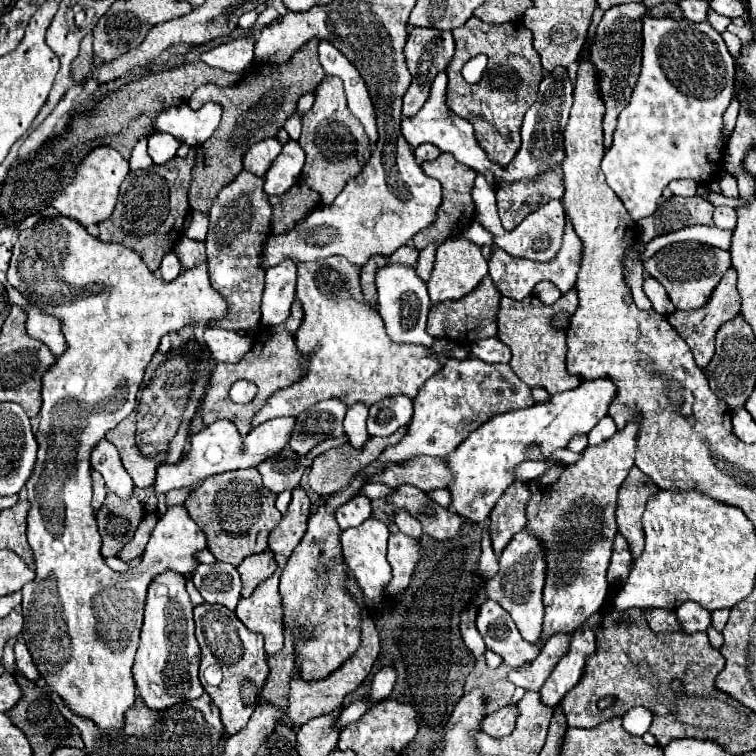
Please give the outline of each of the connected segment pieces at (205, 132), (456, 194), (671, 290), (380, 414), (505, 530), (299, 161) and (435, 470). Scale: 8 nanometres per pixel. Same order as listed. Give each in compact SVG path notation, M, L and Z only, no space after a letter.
M207 103L199 111L193 111L189 105L169 107L161 115L157 115L153 131L166 131L166 133L170 133L185 145L189 145L189 147L199 147L217 129L219 119L221 119L221 107L217 103Z
M441 153L437 159L433 161L425 161L421 163L421 169L437 179L441 185L443 185L443 201L439 205L439 211L437 211L437 217L433 221L433 225L429 229L423 229L421 233L417 233L413 237L413 243L415 247L421 251L423 247L427 247L429 243L433 241L447 241L451 237L461 237L463 231L471 225L473 221L473 199L471 199L471 187L473 187L473 181L475 181L475 171L469 169L467 165L461 165L455 161L455 157L451 153Z
M685 241L661 249L643 267L653 279L657 279L665 287L675 309L691 311L707 303L713 289L717 287L717 281L721 281L721 277L731 267L731 261L729 261L729 251L723 251L713 245L697 243L697 241Z
M397 395L385 401L375 403L369 409L367 417L367 433L369 437L389 437L399 427L409 425L413 413L413 403L409 397Z
M515 481L493 507L493 513L489 515L489 535L495 555L501 555L505 545L511 541L511 537L527 525L527 515L525 515L527 501L529 501L527 483Z
M289 141L283 145L283 151L277 155L273 165L265 175L263 189L267 193L283 193L287 191L297 177L300 177L305 163L305 153L297 141Z
M427 455L415 457L413 461L409 461L409 465L391 465L385 469L385 473L371 479L371 483L385 483L389 487L413 485L421 491L447 487L449 481L453 481L453 475L445 467L445 461Z

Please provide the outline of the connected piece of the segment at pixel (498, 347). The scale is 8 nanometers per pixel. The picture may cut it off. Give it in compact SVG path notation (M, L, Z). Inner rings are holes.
M481 339L471 345L471 353L485 363L509 363L511 361L511 349L507 349L507 345L501 343L499 339Z

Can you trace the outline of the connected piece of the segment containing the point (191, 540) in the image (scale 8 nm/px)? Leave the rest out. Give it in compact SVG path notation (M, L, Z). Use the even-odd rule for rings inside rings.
M63 215L55 217L55 219L45 219L43 223L35 225L33 229L27 229L27 231L23 231L19 235L19 241L13 247L13 255L11 255L11 263L9 263L9 271L7 271L7 281L25 299L29 299L33 305L37 305L39 309L43 309L43 311L47 311L47 313L51 313L51 315L55 315L55 317L59 317L63 321L65 335L67 335L65 339L67 339L67 345L69 345L69 349L57 359L57 363L43 375L43 407L41 407L41 413L39 413L39 429L35 433L37 443L39 443L37 465L33 467L33 477L29 477L29 481L25 485L27 493L29 493L29 503L31 503L29 517L27 517L27 539L29 539L29 545L31 545L33 555L35 555L37 575L35 575L35 579L31 583L27 583L21 589L21 593L23 593L21 613L25 615L25 625L23 625L23 631L21 631L21 639L25 641L25 645L27 645L27 649L29 649L29 653L31 653L31 657L33 657L39 673L41 673L41 677L49 685L49 689L55 691L69 705L69 709L75 715L91 719L101 729L115 729L115 731L119 731L125 725L125 713L135 705L135 699L137 699L137 687L135 687L135 681L133 681L133 675L131 675L131 667L133 667L135 651L137 651L137 645L139 645L139 631L141 631L141 625L143 625L143 609L145 609L147 587L159 573L165 573L167 569L175 571L175 573L181 573L181 575L191 575L191 571L195 571L195 567L199 565L195 561L195 553L205 549L207 543L205 543L203 531L189 517L187 509L183 505L173 505L173 507L167 509L167 513L155 525L155 529L151 533L151 539L149 539L149 543L145 547L141 563L135 569L125 571L125 573L115 573L113 569L109 569L105 565L103 557L101 557L101 537L99 537L99 531L97 531L95 513L91 509L91 463L89 463L89 455L91 455L91 449L99 443L99 439L103 439L109 429L113 429L119 421L123 421L135 409L135 397L137 397L139 385L143 381L145 367L151 361L153 353L157 351L161 337L165 333L179 331L185 325L209 325L209 323L215 323L215 321L219 321L219 319L223 319L227 315L229 307L227 307L225 299L221 297L221 293L217 293L217 289L211 287L207 263L195 265L195 269L181 271L181 275L177 279L173 279L173 281L165 281L157 273L149 271L147 265L143 263L143 259L135 251L131 251L129 247L117 245L117 243L103 243L103 241L91 237L85 231L85 227L81 227L75 219L63 217ZM97 633L109 633L109 643L105 639L97 637Z

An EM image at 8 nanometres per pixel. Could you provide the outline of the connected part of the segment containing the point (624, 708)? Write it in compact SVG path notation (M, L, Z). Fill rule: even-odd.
M609 585L609 597L599 611L601 625L595 629L597 649L591 657L587 657L581 681L561 701L567 725L591 729L609 717L623 717L633 707L645 707L653 713L649 733L657 739L659 747L665 747L669 741L683 737L711 739L709 733L701 733L701 729L689 729L689 725L685 725L685 691L687 687L699 685L701 689L715 689L713 681L725 667L725 659L717 649L711 647L707 633L655 633L649 629L645 617L641 617L645 615L645 609L617 611L611 599L619 589L619 585ZM619 623L621 629L625 629L627 639L619 639L617 633L611 635L611 629L619 627ZM627 623L631 623L629 629ZM673 679L683 683L679 691L671 689ZM605 695L613 695L615 705L601 711L597 701Z

